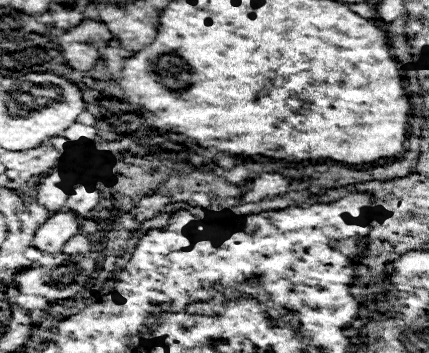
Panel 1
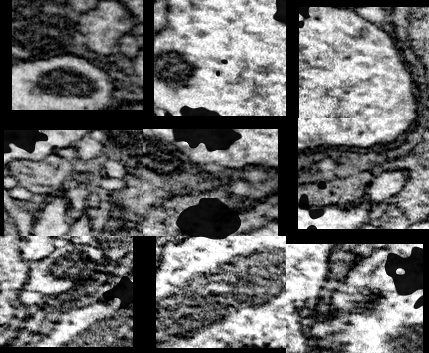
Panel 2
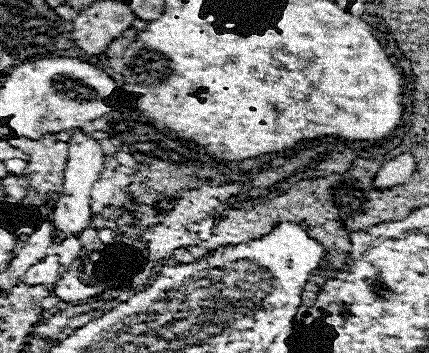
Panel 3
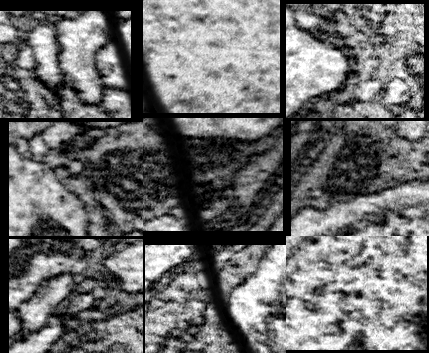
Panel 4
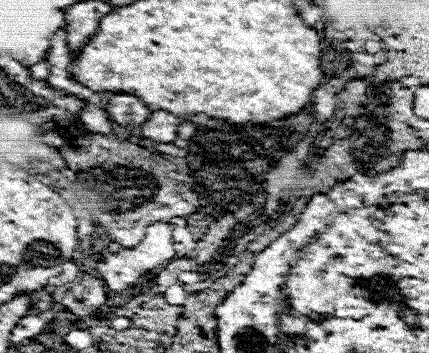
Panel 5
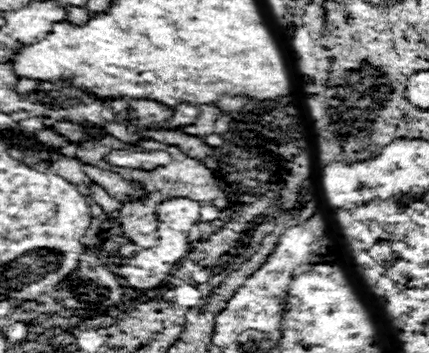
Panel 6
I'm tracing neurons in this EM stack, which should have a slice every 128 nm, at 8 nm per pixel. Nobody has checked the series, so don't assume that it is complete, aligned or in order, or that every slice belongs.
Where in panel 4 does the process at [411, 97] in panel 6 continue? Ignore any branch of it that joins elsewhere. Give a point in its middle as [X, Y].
[413, 127]

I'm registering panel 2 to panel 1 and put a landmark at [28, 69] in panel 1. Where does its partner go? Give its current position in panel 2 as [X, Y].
[39, 61]

